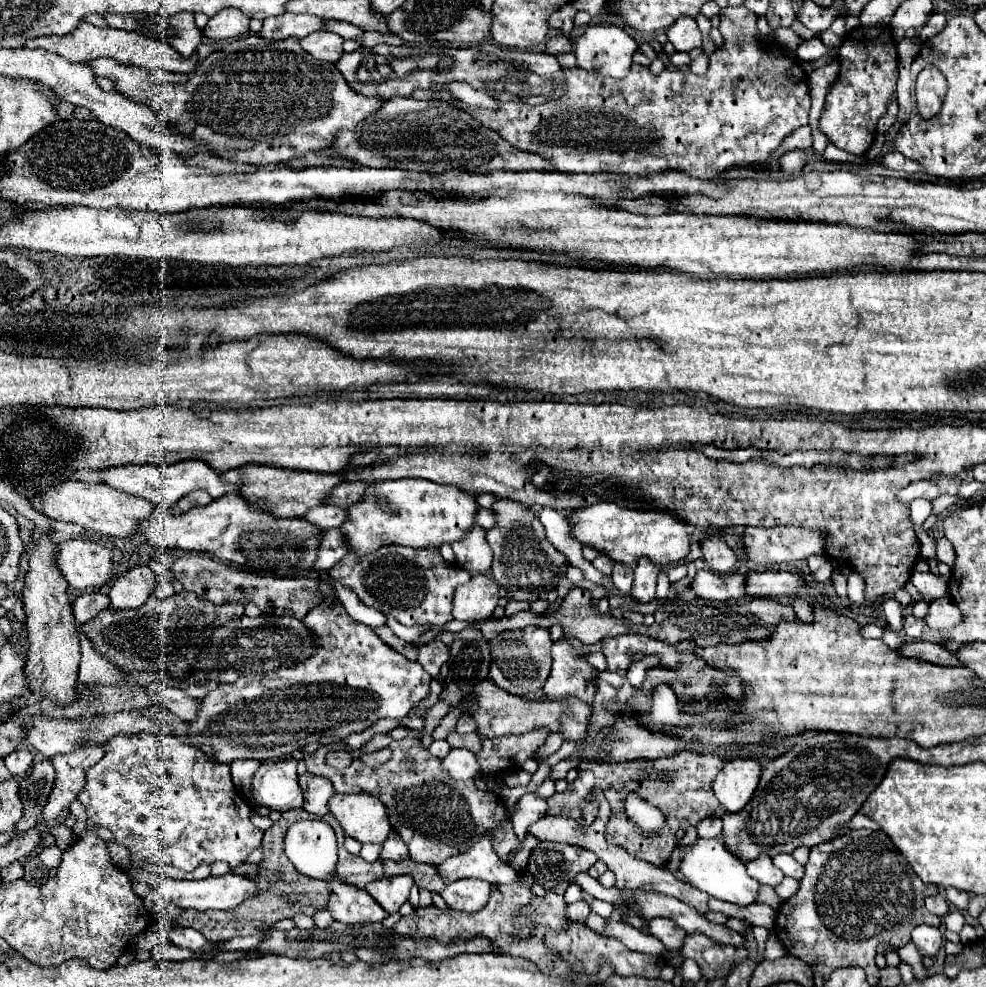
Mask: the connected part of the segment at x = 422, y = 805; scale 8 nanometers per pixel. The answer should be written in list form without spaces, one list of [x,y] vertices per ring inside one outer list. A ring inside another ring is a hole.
[[[376,735],[372,737],[364,747],[350,751],[354,755],[354,761],[350,767],[334,769],[326,763],[326,753],[330,751],[330,745],[318,747],[314,753],[306,753],[304,761],[310,773],[328,777],[336,789],[336,793],[370,793],[378,797],[390,811],[390,825],[392,829],[402,837],[410,851],[410,859],[418,863],[428,865],[440,865],[448,857],[454,857],[458,853],[464,853],[470,849],[470,845],[486,833],[486,829],[494,829],[492,833],[492,849],[502,859],[502,863],[508,863],[508,855],[518,849],[520,841],[512,831],[510,813],[506,813],[504,801],[500,795],[492,791],[480,791],[474,785],[474,779],[458,781],[458,791],[450,789],[450,777],[444,769],[436,767],[436,761],[430,759],[430,753],[420,745],[418,739],[404,739],[394,741],[390,735]],[[388,747],[392,751],[392,759],[378,769],[366,767],[358,757],[362,753],[372,753]],[[392,773],[398,773],[400,787],[408,791],[392,791]]]

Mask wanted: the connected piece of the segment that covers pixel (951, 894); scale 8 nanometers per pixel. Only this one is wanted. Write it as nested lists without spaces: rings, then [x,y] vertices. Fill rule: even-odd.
[[[946,889],[946,899],[954,905],[954,907],[958,907],[958,909],[966,909],[968,907],[968,893],[966,891],[958,891],[958,889]]]

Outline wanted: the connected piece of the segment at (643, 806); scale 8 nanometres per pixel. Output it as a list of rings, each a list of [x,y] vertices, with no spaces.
[[[630,793],[626,799],[626,813],[628,817],[642,829],[642,833],[654,833],[666,825],[666,817],[650,805],[648,801],[642,801],[636,793]]]

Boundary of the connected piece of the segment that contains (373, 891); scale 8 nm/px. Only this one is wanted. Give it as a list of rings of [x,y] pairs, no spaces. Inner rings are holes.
[[[396,875],[396,877],[384,877],[378,881],[372,881],[370,885],[366,885],[366,891],[388,913],[396,913],[408,901],[412,885],[414,885],[414,879],[410,875]]]

